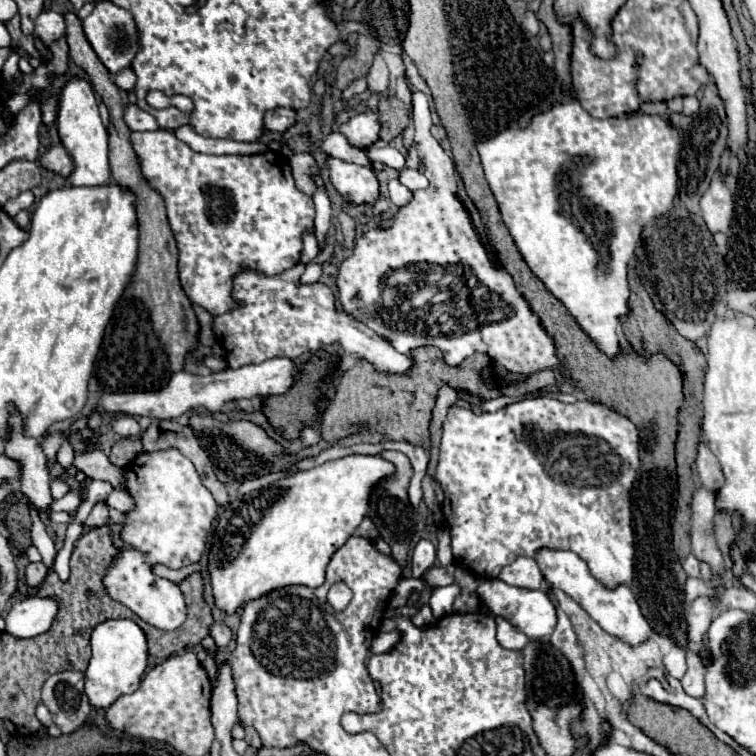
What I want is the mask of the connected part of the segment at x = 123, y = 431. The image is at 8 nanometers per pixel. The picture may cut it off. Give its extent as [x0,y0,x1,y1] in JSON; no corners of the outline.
[112,414,142,436]

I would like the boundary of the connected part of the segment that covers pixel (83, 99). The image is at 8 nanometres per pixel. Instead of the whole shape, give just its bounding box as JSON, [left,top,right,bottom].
[58,76,110,186]

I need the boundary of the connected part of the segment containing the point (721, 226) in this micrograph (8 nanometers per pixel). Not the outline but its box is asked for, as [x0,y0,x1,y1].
[700,174,734,234]

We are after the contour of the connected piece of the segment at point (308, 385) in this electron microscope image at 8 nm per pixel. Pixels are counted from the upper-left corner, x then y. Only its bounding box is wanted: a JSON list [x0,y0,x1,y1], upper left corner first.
[262,350,336,438]

